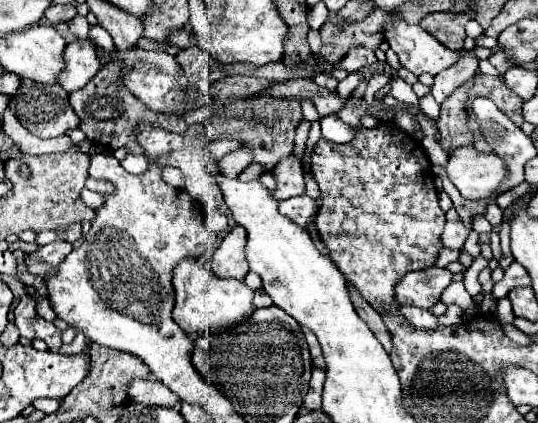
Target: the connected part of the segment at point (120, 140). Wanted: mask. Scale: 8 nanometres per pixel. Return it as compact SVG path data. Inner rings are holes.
M112 62L100 68L100 72L88 82L88 86L76 90L70 94L70 106L74 108L74 112L80 118L78 128L86 134L88 140L94 140L110 150L118 150L124 148L126 152L132 154L142 154L142 148L134 142L134 126L148 122L152 126L160 126L164 130L170 132L186 132L186 122L180 120L178 116L166 116L166 114L156 114L152 110L148 110L142 102L132 102L132 92L126 90L126 86L120 82L120 64ZM110 82L110 84L108 84ZM108 116L112 116L114 120L108 120Z

